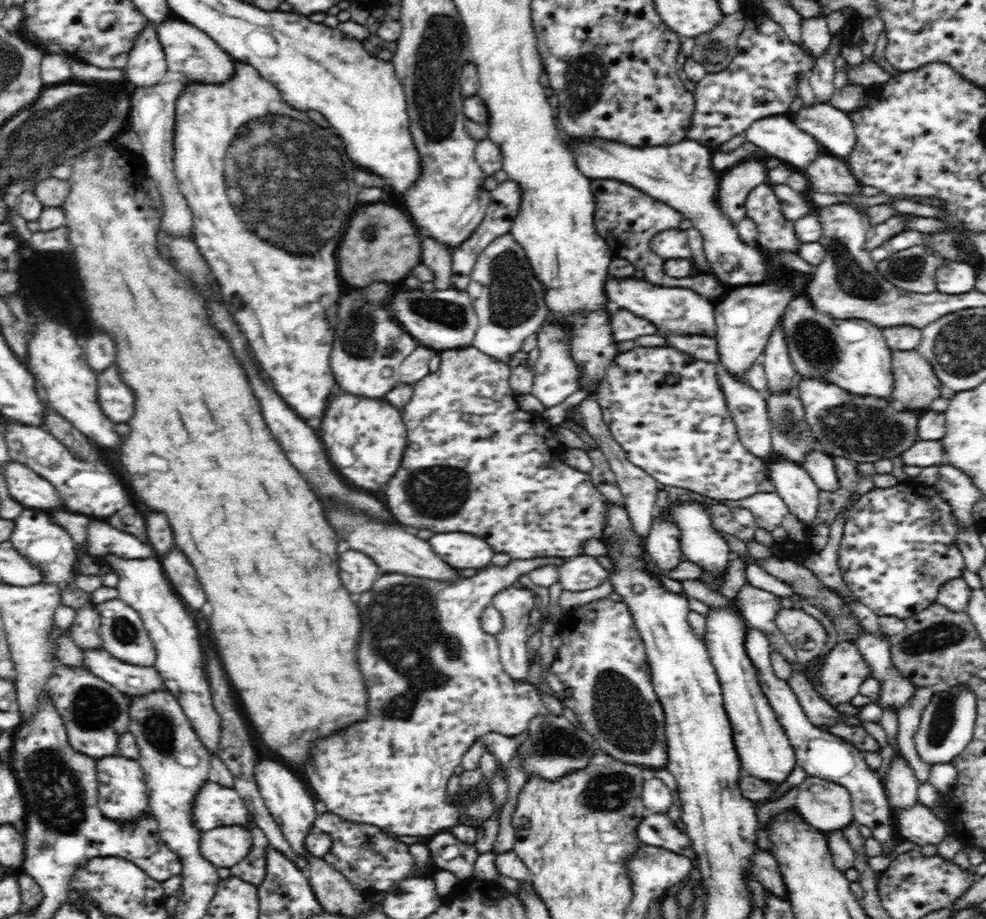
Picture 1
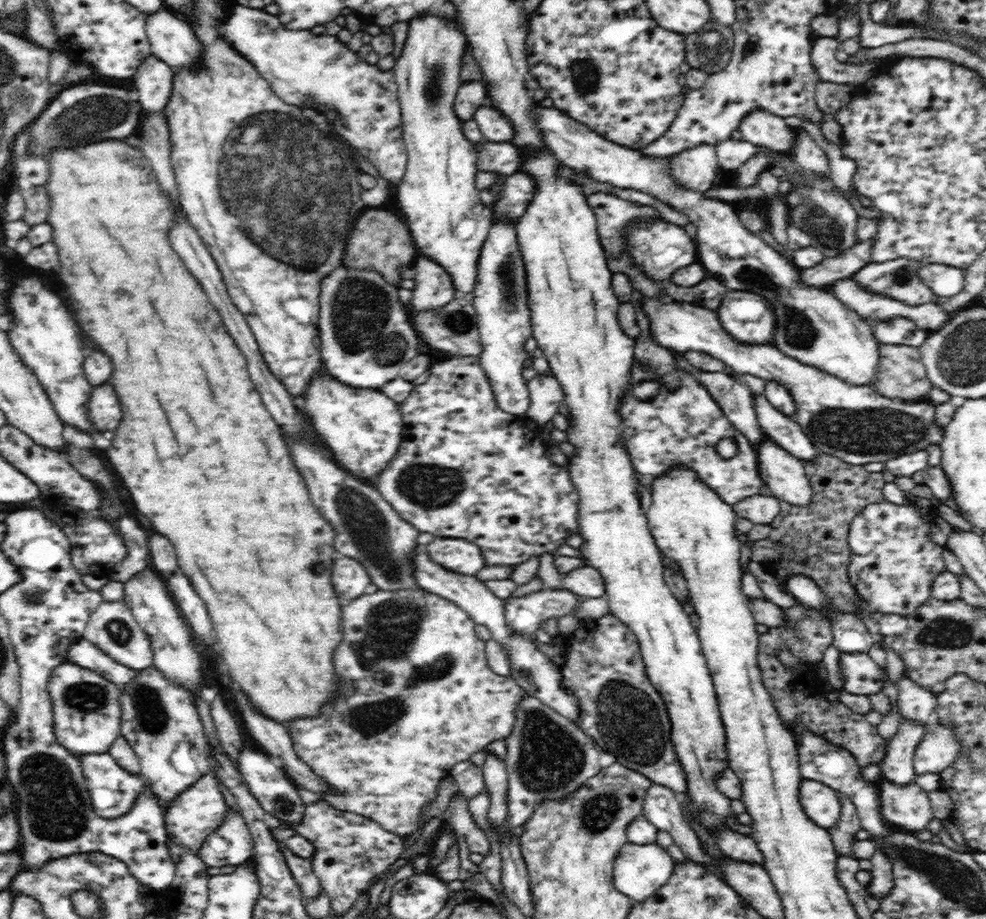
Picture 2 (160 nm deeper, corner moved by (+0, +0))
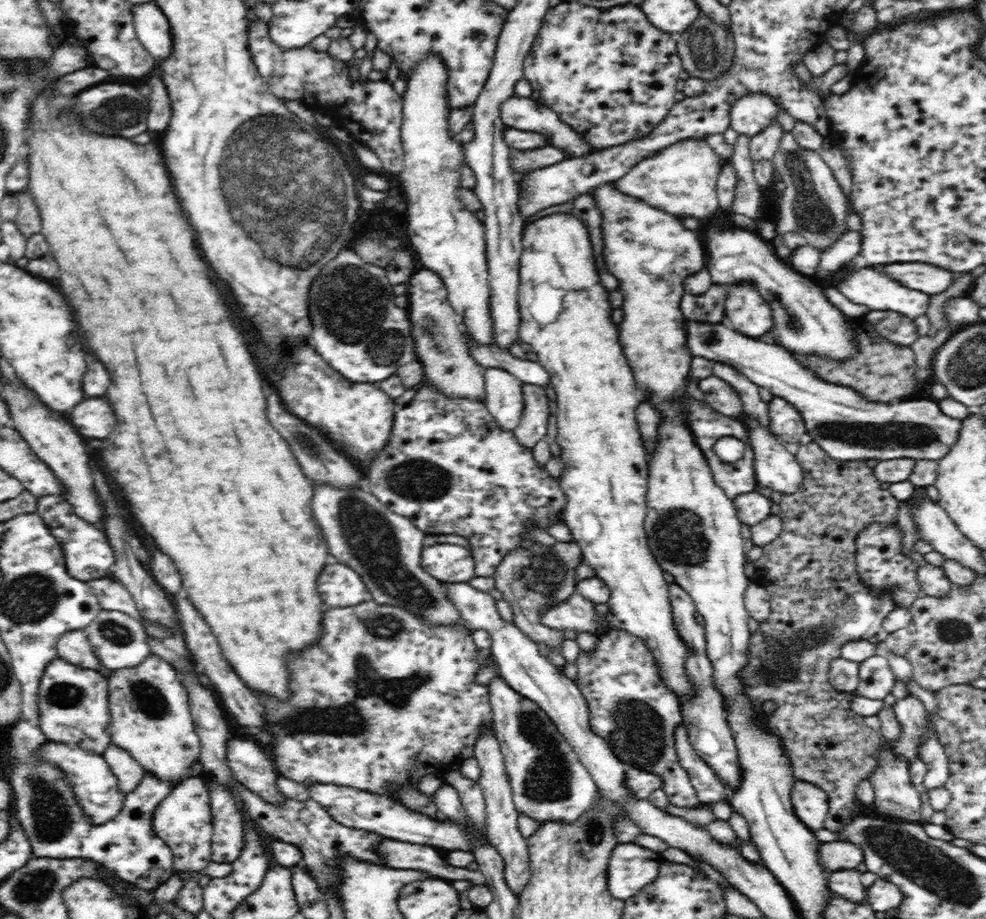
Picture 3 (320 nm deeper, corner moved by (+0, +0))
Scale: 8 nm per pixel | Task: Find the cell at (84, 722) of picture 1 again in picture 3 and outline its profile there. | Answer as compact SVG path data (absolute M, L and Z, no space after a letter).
M56 657L40 679L38 713L40 729L46 739L70 743L78 748L102 755L111 745L110 709L108 709L107 677L86 667L79 667Z

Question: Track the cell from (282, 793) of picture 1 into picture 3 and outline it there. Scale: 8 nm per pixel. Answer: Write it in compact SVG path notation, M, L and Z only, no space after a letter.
M236 738L227 744L226 757L238 782L274 805L283 801L284 795L276 787L276 779L280 776L263 746Z

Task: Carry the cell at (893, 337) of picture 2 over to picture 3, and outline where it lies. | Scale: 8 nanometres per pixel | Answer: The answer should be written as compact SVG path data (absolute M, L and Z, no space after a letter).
M874 310L868 312L864 317L868 323L872 324L874 331L882 335L882 338L888 339L900 347L909 347L921 336L916 328L915 321L903 316L903 314L894 313L890 310Z

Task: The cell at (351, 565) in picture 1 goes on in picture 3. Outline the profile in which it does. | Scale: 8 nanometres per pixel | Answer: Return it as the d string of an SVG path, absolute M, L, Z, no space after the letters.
M339 562L322 570L318 576L318 592L322 602L330 609L352 607L373 600L361 576Z

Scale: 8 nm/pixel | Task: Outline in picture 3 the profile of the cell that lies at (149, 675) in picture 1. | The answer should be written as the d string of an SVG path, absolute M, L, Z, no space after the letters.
M84 629L69 630L61 634L55 645L59 659L79 667L100 671L100 674L104 676L110 676L110 673L113 673L113 670L104 668L99 663Z

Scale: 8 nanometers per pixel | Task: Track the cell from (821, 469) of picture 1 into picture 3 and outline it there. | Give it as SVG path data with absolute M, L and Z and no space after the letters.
M714 362L712 367L713 375L725 380L739 394L743 402L743 412L767 427L769 425L769 403L764 403L760 399L758 393L760 387L728 363Z

